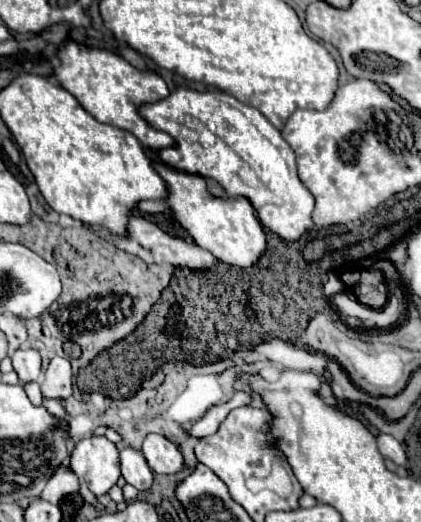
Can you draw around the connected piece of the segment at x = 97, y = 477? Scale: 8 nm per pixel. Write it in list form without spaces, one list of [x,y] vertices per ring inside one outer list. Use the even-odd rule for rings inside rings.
[[[91,435],[75,443],[71,451],[73,473],[85,479],[93,495],[105,495],[121,477],[117,447],[103,435]]]

